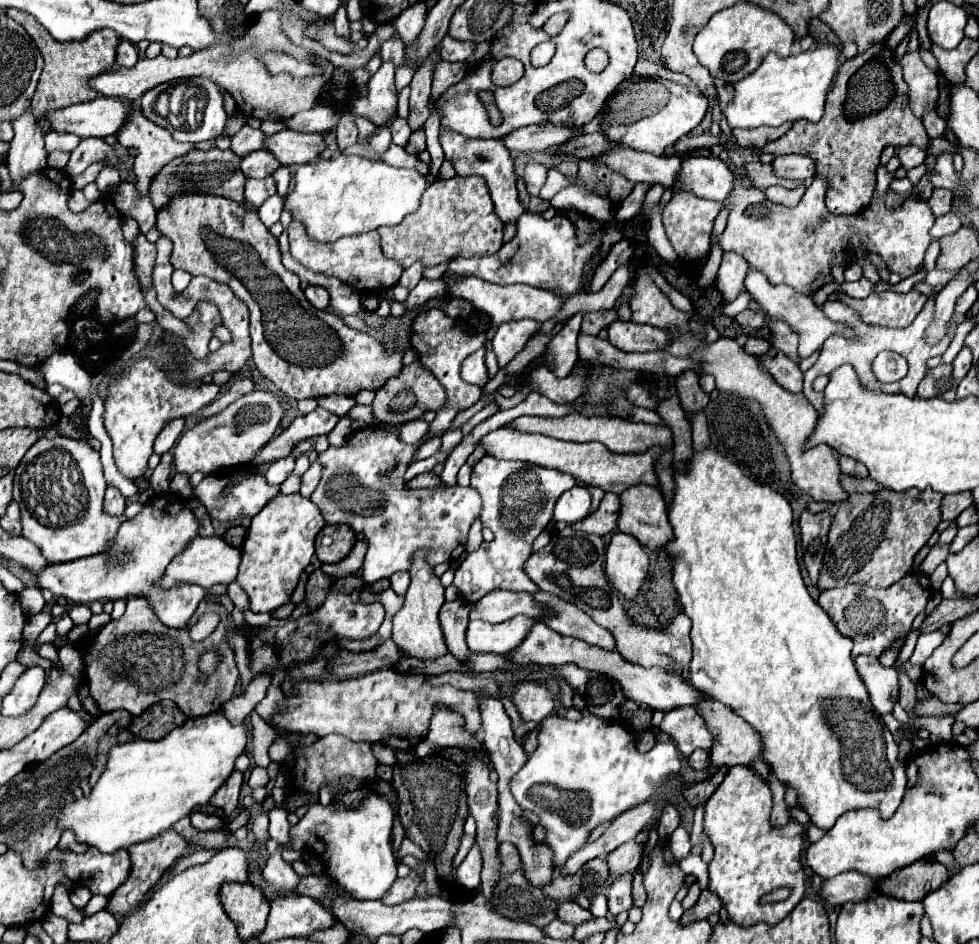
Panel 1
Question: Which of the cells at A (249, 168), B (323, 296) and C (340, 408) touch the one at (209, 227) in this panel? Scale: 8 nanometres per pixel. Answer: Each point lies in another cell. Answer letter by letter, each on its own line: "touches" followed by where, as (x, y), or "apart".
A: apart
B: touches (312, 304)
C: touches (337, 394)

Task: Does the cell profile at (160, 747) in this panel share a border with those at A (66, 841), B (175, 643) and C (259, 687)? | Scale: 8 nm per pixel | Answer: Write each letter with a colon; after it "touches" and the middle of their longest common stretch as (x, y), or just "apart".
A: touches (75, 836)
B: touches (204, 714)
C: touches (228, 719)

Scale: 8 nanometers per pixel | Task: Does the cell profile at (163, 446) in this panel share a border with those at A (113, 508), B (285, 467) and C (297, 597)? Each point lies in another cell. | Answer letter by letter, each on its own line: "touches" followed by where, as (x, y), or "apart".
A: apart
B: apart
C: apart

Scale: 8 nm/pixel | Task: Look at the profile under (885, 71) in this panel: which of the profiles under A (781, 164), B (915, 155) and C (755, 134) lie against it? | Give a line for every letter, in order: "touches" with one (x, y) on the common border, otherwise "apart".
A: touches (803, 154)
B: touches (912, 145)
C: touches (782, 136)

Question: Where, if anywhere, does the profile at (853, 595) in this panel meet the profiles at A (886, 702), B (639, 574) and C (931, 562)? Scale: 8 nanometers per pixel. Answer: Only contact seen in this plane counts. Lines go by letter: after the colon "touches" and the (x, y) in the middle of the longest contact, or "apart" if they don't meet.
A: touches (867, 655)
B: apart
C: touches (923, 573)

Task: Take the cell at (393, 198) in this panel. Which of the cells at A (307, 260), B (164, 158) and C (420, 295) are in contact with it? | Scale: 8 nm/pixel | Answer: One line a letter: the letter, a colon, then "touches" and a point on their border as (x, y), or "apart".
A: touches (328, 242)
B: apart
C: apart

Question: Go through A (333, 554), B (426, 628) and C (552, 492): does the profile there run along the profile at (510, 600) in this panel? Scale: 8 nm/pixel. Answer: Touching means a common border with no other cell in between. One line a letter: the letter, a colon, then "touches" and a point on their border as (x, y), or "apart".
A: apart
B: apart
C: touches (502, 589)

